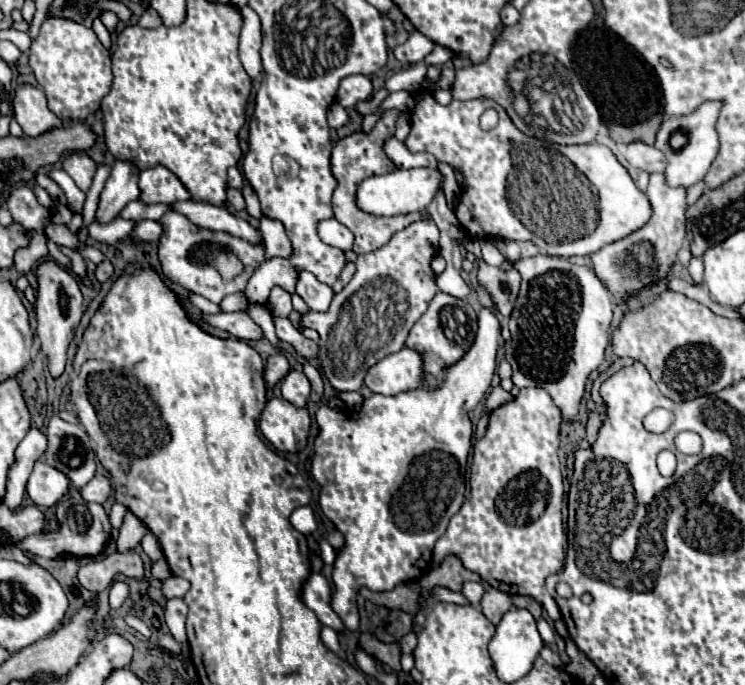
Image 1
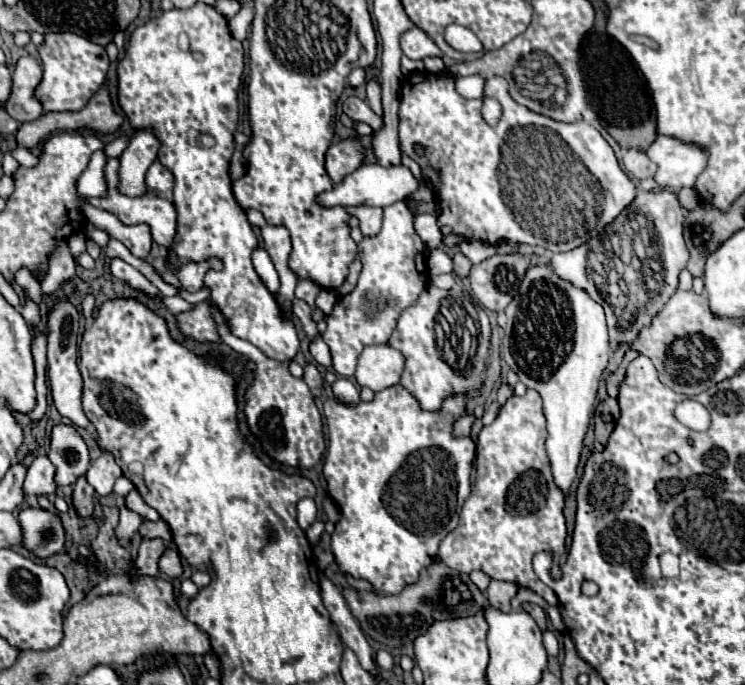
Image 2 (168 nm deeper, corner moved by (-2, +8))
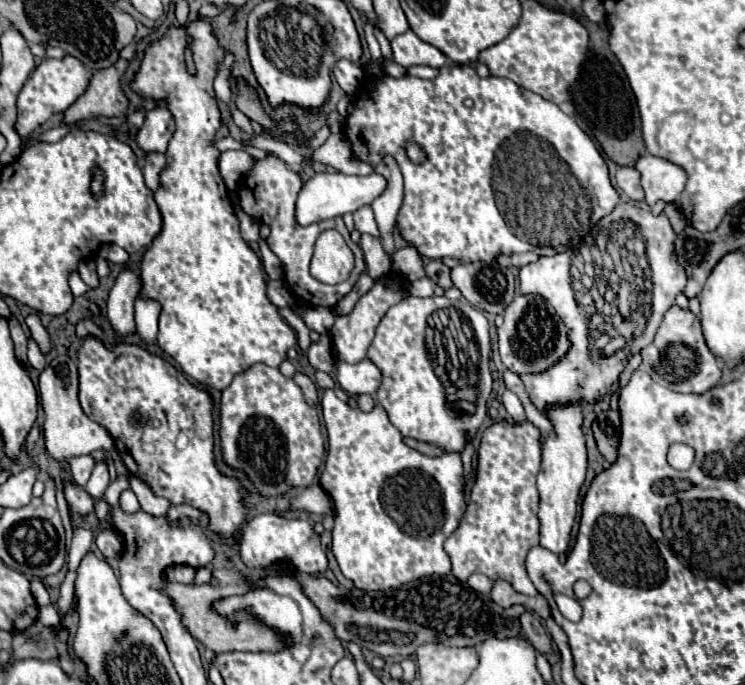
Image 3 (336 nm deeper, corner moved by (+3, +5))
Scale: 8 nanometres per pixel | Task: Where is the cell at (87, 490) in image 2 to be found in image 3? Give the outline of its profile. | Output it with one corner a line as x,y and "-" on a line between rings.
73,456
69,460
71,464
71,474
73,474
73,482
77,486
85,486
89,476
91,476
91,470
93,470
93,464
95,460
91,456

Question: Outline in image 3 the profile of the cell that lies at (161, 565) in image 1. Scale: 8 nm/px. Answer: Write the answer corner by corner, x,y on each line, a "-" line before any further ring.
171,566
163,572
167,582
181,582
181,584
191,584
195,576
195,568
191,566

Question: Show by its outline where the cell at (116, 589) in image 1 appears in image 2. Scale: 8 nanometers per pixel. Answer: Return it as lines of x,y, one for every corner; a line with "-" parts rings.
144,539
140,543
138,555
134,559
136,563
136,571
142,575
156,575
158,573
158,559
164,553
164,549
168,547
168,541
164,539

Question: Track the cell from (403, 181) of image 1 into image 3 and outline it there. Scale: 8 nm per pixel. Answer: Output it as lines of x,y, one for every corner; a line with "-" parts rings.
333,172
333,174
315,174
313,178
309,178
301,190
301,196
297,198
297,222
301,226
313,224
313,222
321,222
327,218
335,218
335,216
343,216
347,212
355,212
357,208
371,204
375,198
379,198
387,188
387,180
381,174
367,174
367,176
345,176
341,172

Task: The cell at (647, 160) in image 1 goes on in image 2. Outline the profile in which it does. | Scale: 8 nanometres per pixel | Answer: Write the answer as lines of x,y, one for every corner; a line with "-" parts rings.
628,149
624,151
624,167
628,173
632,173
636,179
650,179
656,173
656,165
654,161
650,161
646,157
646,153
636,151
636,149

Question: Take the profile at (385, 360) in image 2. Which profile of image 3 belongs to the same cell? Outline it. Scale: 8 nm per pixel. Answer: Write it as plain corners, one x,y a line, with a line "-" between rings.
363,358
357,364
339,362
336,366
336,381
351,396
359,396
359,394
373,396
379,390
381,380
383,380
383,372
369,358

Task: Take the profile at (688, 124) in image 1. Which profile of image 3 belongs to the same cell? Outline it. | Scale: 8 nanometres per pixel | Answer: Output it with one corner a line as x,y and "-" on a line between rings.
645,154
637,160
635,168
641,172
641,186
645,190
645,202
649,206
653,206
657,200
679,200
687,182
687,172
681,166
665,158

